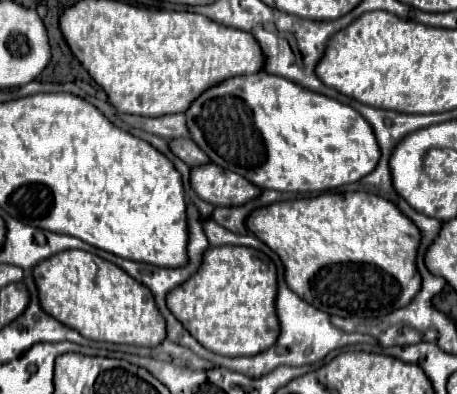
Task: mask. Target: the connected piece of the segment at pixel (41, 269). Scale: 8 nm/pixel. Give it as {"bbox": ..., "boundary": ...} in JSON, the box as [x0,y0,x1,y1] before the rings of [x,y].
{"bbox":[33,249,165,347],"boundary":[[[79,249],[61,251],[33,267],[39,303],[53,319],[79,331],[85,339],[155,347],[165,339],[165,321],[147,287],[129,279],[117,265]]]}

